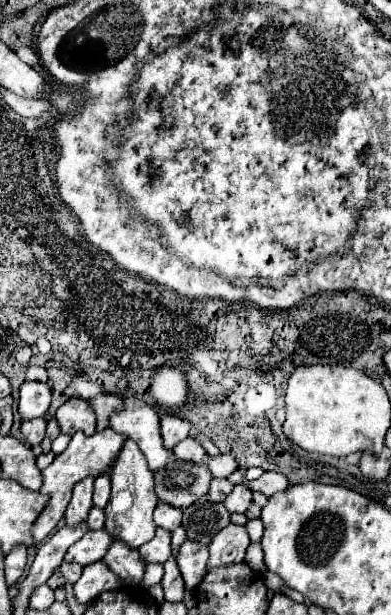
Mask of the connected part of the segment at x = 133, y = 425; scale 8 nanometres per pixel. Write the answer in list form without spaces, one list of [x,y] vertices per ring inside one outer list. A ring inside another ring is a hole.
[[[139,406],[139,408],[123,408],[109,416],[109,426],[115,432],[137,442],[139,450],[145,454],[149,468],[159,470],[171,458],[171,452],[163,448],[159,434],[159,414],[155,406]]]

